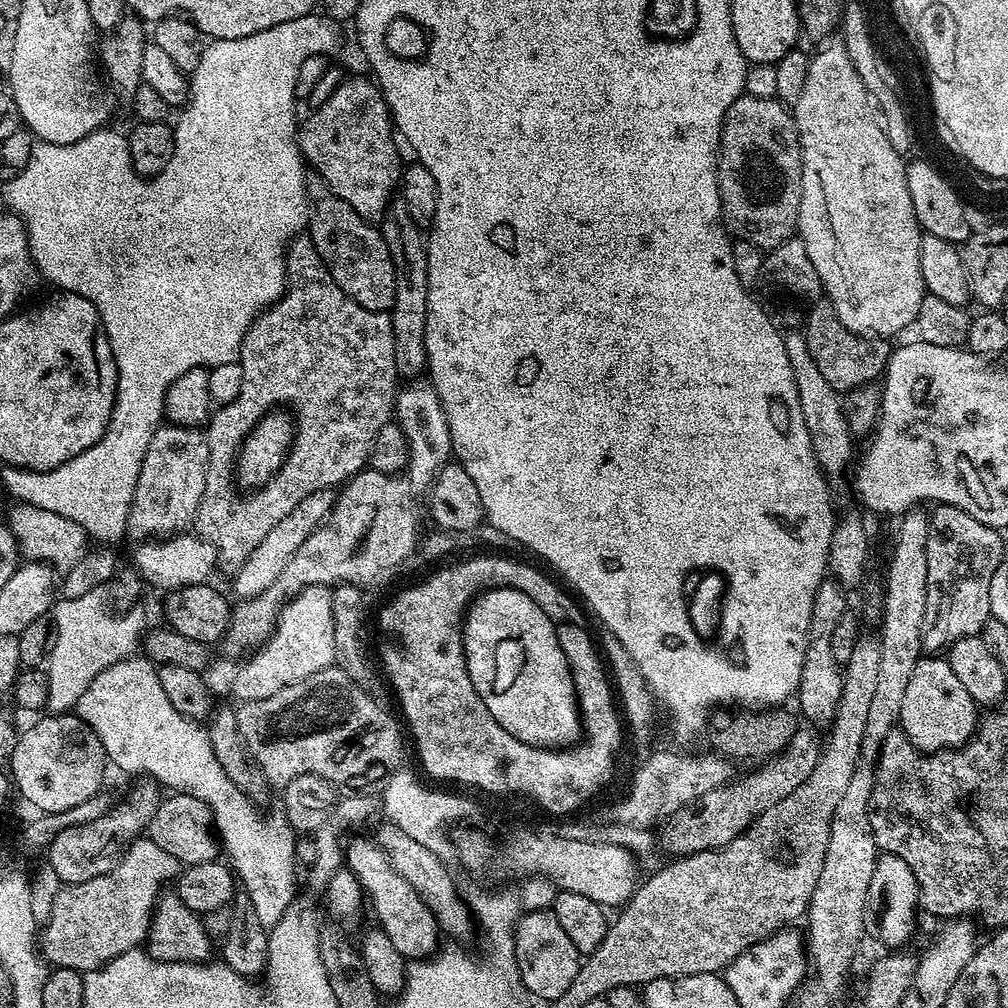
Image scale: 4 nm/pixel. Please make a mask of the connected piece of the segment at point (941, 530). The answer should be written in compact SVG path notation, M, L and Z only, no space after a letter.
M936 504L933 509L928 518L930 534L926 538L928 593L920 642L925 653L940 654L951 648L958 638L980 634L992 616L990 582L994 578L994 570L998 570L1001 558L1006 555L1006 548L1000 537L1003 535L997 529L978 522L978 518L966 514L966 510L958 510L953 504Z

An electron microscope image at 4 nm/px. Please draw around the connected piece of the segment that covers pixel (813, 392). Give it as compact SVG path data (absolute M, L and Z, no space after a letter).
M803 331L787 333L784 336L784 345L790 358L790 370L794 370L794 382L798 386L798 403L802 406L802 422L806 422L816 462L825 477L840 476L847 470L848 463L852 460L852 440L854 440L854 434L846 422L841 393L836 392L834 386L830 386L830 382L826 382L826 377L818 371L814 358L810 358L810 350L804 341Z

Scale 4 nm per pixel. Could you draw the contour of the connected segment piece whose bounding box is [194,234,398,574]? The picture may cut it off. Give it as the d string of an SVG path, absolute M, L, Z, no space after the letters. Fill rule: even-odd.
M308 235L294 237L288 245L286 259L288 279L284 295L271 308L261 312L244 335L238 361L242 366L242 390L229 404L219 405L206 425L206 490L202 490L194 528L199 539L207 540L215 548L219 571L228 574L235 574L244 565L246 558L254 554L254 546L258 546L258 542L266 538L266 533L276 523L282 522L282 518L286 518L302 498L319 488L343 485L357 472L365 471L374 438L378 438L378 430L393 419L396 407L398 377L394 366L391 315L366 310L350 299L338 282L334 282ZM279 408L287 410L295 424L292 447L284 457L284 465L264 484L249 491L252 492L249 496L239 496L234 469L238 464L240 446L266 413Z

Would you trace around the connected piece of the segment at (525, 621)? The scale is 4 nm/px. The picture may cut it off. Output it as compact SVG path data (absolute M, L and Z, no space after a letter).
M491 588L490 591L473 599L466 613L462 635L464 637L464 657L470 674L470 682L474 682L474 690L478 690L478 698L482 698L482 702L486 702L486 710L490 710L494 722L498 722L498 726L502 726L502 730L514 734L514 738L518 738L522 742L533 744L535 748L567 749L581 739L580 710L576 702L576 687L572 681L572 671L566 662L566 654L562 654L562 646L558 646L556 624L545 614L542 606L538 606L538 602L534 602L526 594L513 588Z

